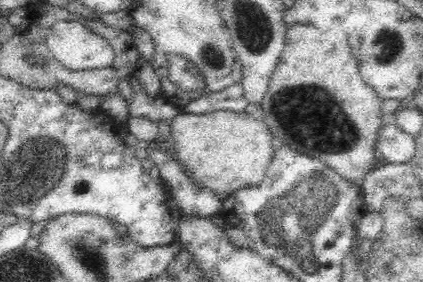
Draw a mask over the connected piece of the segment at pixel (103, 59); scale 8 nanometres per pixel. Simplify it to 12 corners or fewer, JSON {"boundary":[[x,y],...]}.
{"boundary":[[58,21],[51,55],[77,73],[114,62],[111,44],[79,22]]}

